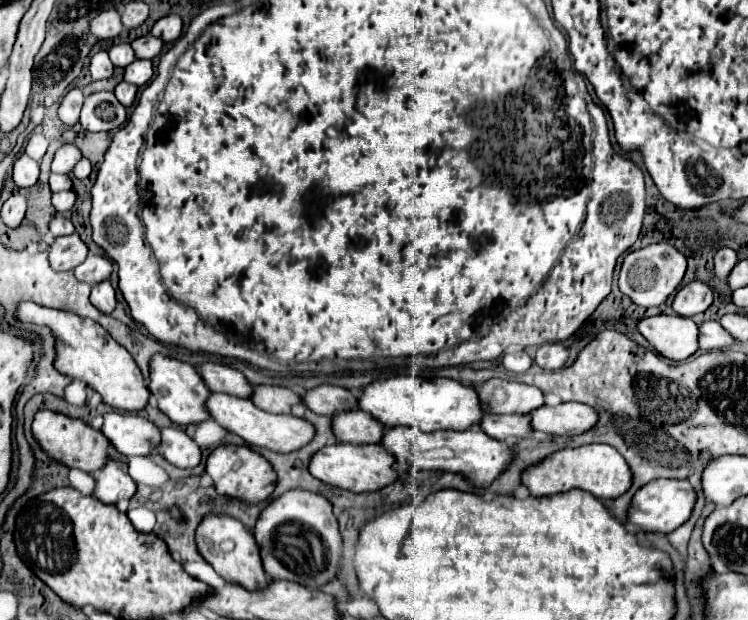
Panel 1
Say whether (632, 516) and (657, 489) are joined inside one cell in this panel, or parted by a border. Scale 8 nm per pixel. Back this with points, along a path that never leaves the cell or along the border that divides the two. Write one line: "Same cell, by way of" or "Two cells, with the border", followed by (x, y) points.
Same cell, by way of (646, 519), (663, 503)

